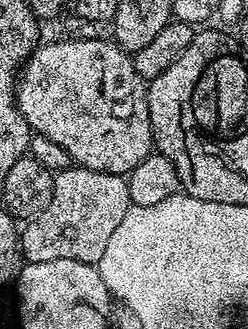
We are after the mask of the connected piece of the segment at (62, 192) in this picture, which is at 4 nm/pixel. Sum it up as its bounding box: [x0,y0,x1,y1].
[21,167,132,264]

